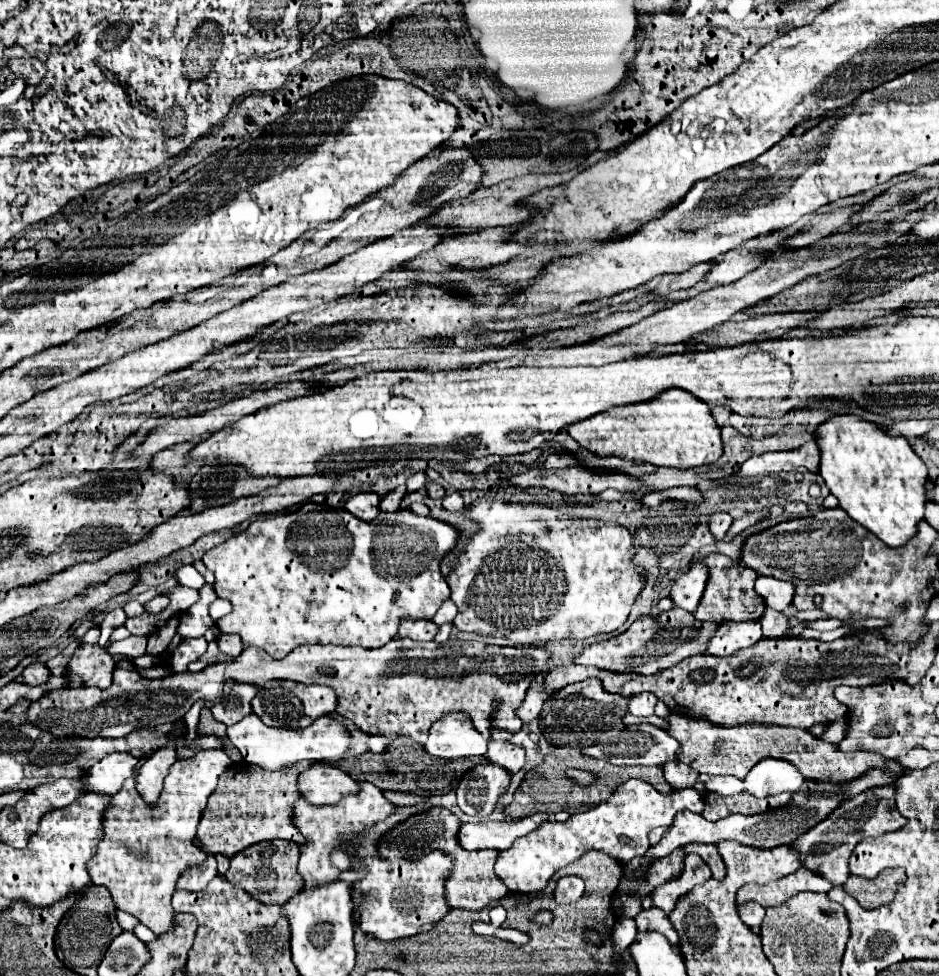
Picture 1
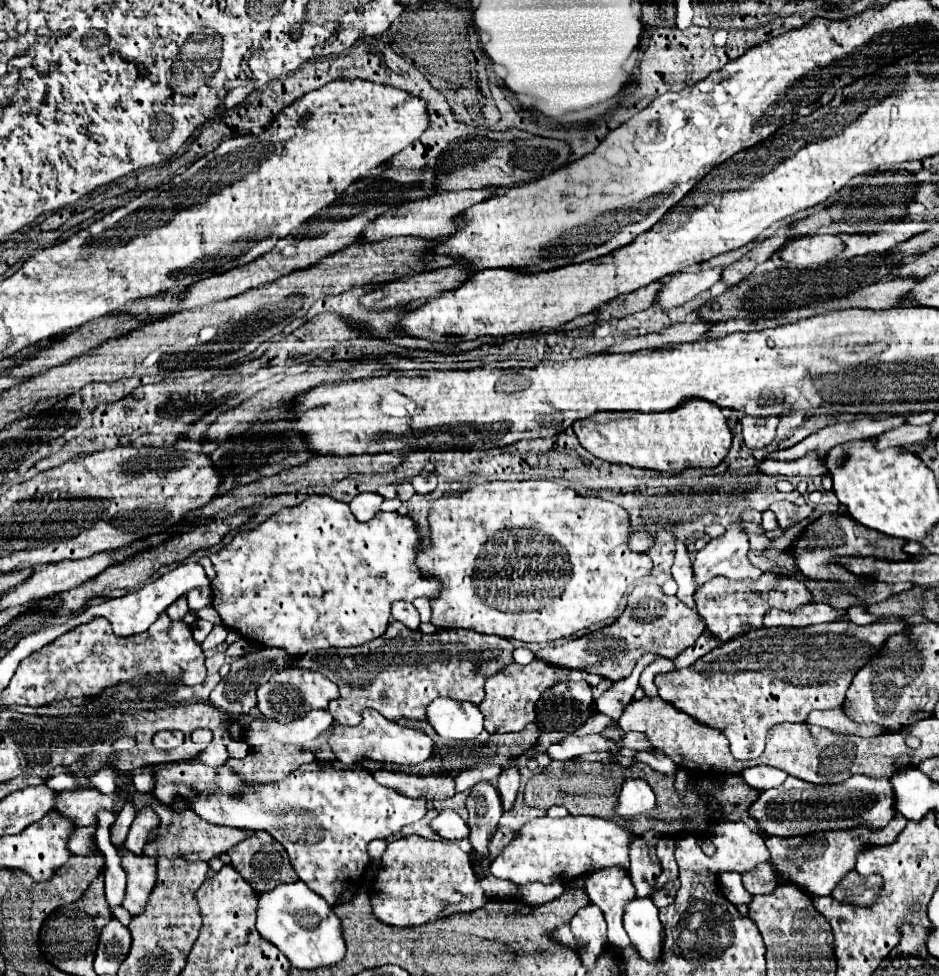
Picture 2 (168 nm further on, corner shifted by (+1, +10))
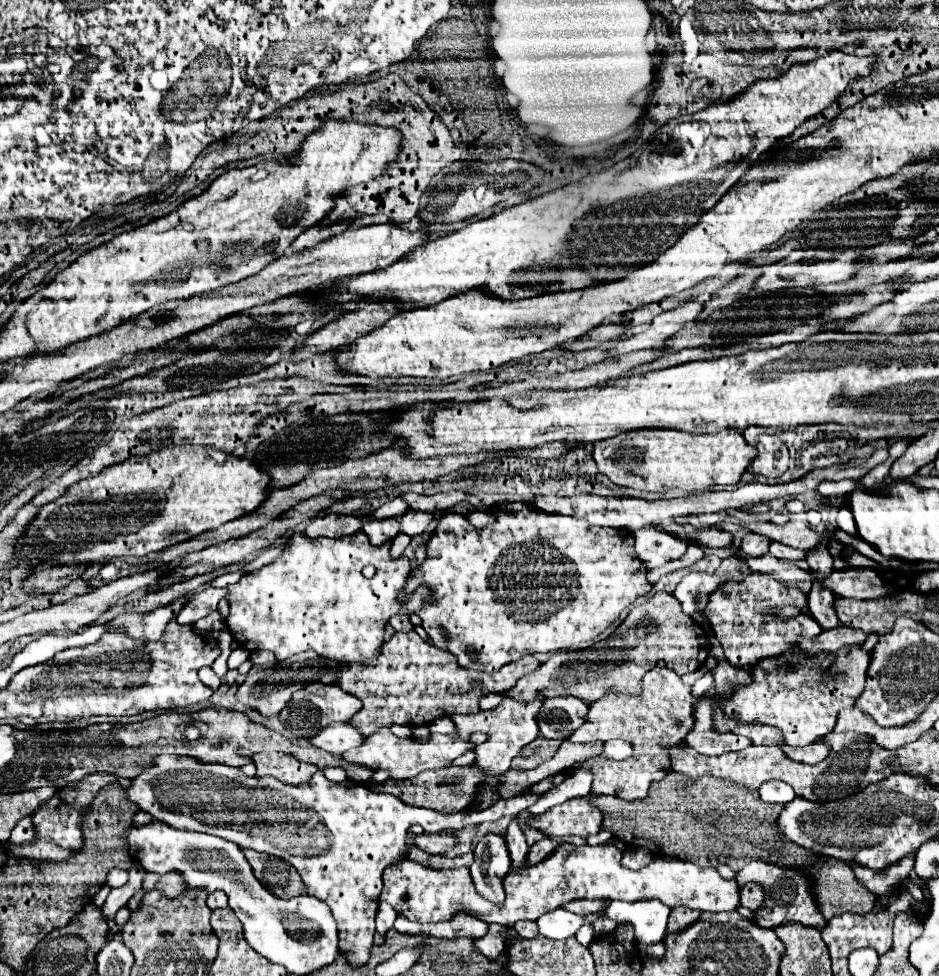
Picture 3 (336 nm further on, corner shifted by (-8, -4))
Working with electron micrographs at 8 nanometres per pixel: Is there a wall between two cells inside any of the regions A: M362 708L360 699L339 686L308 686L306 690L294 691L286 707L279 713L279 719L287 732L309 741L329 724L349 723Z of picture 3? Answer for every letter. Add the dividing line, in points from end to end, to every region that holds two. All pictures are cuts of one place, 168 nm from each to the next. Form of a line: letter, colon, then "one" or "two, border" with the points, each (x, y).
A: one

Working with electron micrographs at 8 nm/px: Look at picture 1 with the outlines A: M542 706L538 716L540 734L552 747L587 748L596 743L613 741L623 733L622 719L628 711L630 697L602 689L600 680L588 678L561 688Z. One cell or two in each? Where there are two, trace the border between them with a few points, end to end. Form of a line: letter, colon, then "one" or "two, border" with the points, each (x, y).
A: one

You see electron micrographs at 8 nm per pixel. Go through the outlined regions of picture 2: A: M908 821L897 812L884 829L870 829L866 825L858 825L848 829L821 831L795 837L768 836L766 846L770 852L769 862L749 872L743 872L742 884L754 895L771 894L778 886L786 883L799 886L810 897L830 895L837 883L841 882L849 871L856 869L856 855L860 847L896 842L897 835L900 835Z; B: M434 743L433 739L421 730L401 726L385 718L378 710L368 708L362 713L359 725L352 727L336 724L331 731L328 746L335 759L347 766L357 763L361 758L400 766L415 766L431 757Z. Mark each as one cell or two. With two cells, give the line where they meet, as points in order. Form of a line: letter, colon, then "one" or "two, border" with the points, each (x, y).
A: two, border (768, 862), (777, 872), (786, 882)
B: one

